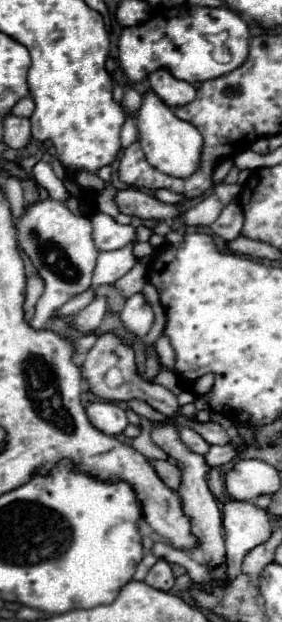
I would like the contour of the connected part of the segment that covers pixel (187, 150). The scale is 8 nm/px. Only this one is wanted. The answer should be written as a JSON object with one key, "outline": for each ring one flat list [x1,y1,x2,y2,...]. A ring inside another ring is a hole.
{"outline":[[148,93,142,101,142,107,136,115,138,121,138,133,140,133,140,145,142,151,146,155,146,159,150,161,152,167,156,167,158,171,172,175,172,177,190,177,198,167,200,167,200,155,202,155,202,135,200,131,190,125,188,121,182,121,174,115,174,111,158,101,158,97,154,93]]}

